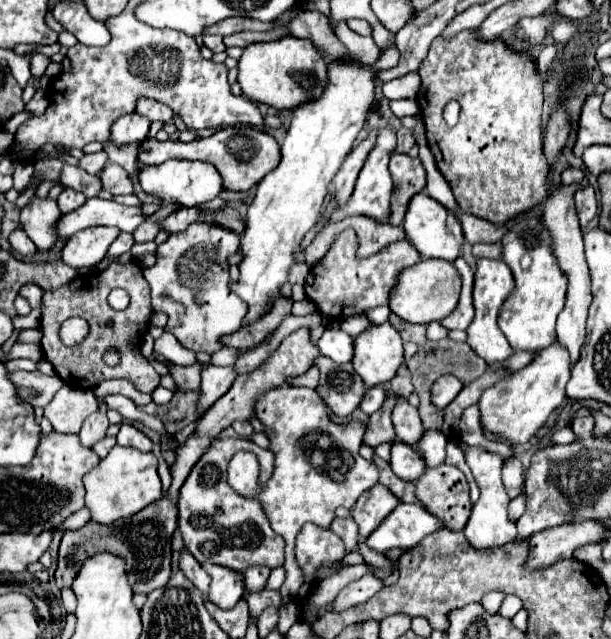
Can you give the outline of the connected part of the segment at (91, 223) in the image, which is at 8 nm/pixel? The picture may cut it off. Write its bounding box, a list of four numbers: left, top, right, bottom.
[58,198,148,238]

